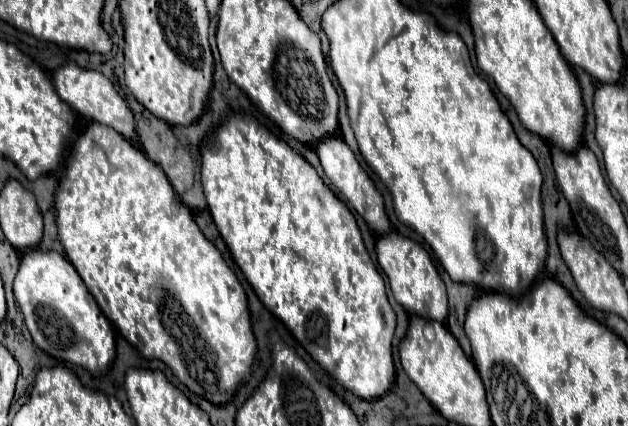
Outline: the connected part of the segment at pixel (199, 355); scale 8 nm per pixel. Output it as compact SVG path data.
M88 121L56 189L56 225L64 253L102 313L146 359L164 361L192 393L214 405L226 405L236 387L250 377L256 357L246 293L220 251L202 235L190 209L180 199L176 207L176 193L162 167L114 131L104 137L110 153L102 151L92 135L94 127L104 125Z

